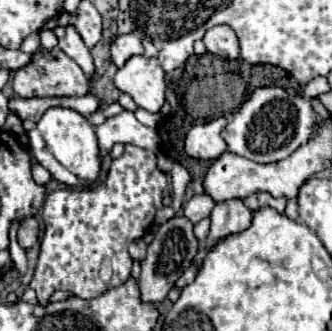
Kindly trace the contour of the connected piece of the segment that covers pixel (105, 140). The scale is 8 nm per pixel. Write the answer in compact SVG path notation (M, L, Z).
M123 110L121 114L109 118L105 124L97 126L97 140L103 156L115 142L131 142L139 148L159 152L159 136L149 136L149 128L143 126L129 110Z

